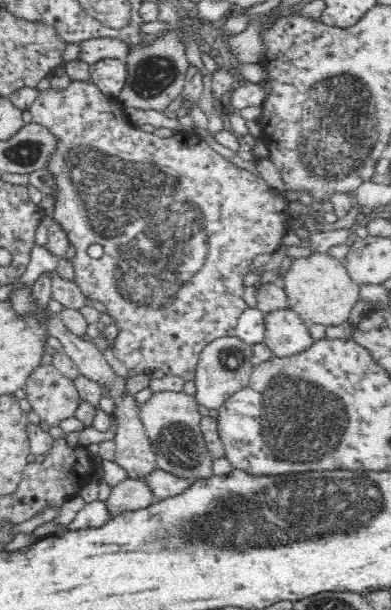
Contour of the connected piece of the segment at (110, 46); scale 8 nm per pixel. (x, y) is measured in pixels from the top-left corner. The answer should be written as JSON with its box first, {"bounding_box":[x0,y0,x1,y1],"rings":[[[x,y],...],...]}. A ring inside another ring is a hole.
{"bounding_box":[78,38,132,66],"rings":[[[95,38],[80,42],[82,50],[78,59],[90,66],[105,59],[119,59],[126,61],[132,50],[131,45],[115,38]]]}

